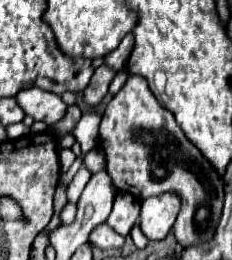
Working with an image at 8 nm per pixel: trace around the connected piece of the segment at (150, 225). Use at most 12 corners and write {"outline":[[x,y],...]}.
{"outline":[[164,192],[142,200],[140,228],[162,240],[176,222],[180,196]]}

